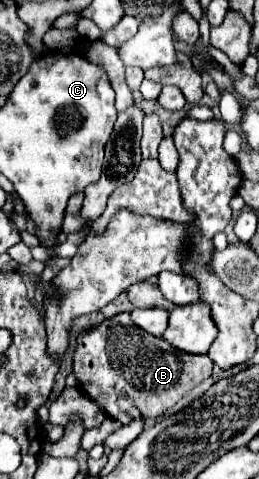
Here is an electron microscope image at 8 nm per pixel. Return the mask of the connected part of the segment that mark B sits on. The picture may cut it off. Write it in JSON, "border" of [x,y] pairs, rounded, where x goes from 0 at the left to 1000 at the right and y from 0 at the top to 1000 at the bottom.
{"border":[[[459,653],[367,687],[305,704],[305,720],[282,749],[282,783],[320,820],[398,846],[429,875],[475,887],[506,879],[498,866],[467,862],[444,833],[452,820],[483,816],[529,837],[529,854],[552,875],[606,875],[660,854],[714,820],[753,812],[815,787],[815,749],[799,741],[737,741],[668,729],[637,708],[591,704],[506,674],[498,653]]]}

